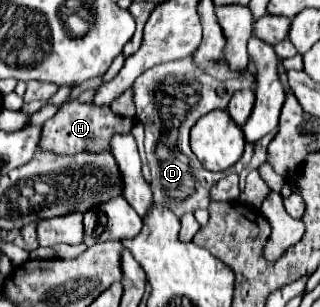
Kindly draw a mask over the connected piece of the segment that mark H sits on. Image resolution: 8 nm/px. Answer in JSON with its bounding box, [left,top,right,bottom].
[40,103,134,153]

